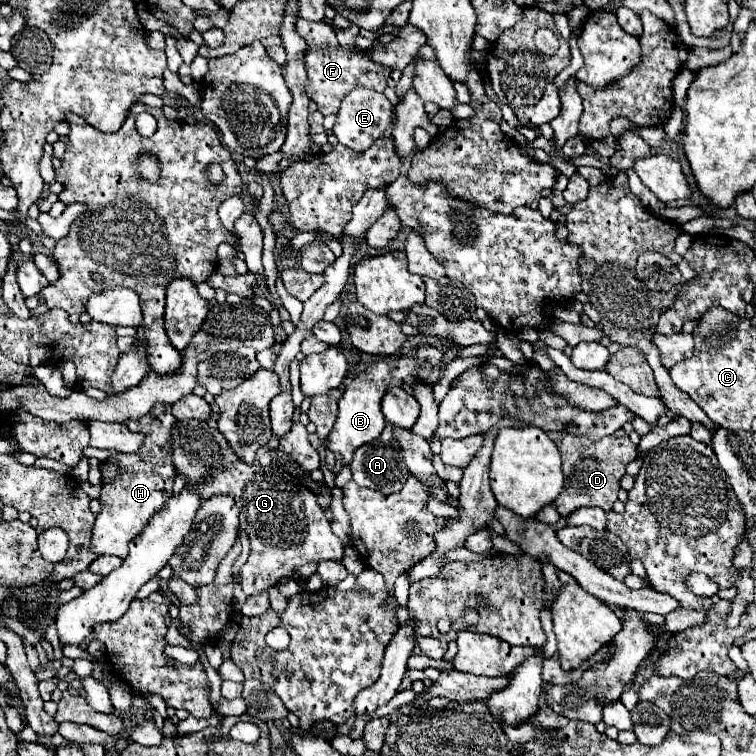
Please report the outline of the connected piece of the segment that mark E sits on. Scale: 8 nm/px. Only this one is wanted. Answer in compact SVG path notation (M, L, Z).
M358 86L352 92L348 92L346 98L342 100L342 106L340 106L340 112L338 112L338 118L336 118L332 132L340 144L344 144L356 152L364 152L390 128L392 110L394 108L386 100L384 94L370 90L370 88L364 88L364 86Z

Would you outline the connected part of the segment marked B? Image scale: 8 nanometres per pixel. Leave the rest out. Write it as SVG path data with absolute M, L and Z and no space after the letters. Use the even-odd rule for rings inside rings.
M420 346L414 354L406 356L406 358L382 358L378 362L372 362L366 372L358 374L344 390L342 398L340 398L340 410L338 410L338 418L334 422L334 428L330 432L330 436L326 438L326 448L332 454L340 454L342 464L350 464L352 462L352 454L356 452L356 448L360 448L362 444L368 444L372 440L376 440L384 426L386 420L382 416L380 410L380 400L386 394L386 388L390 386L412 386L412 382L416 378L420 380L430 380L430 382L438 382L440 376L444 374L444 368L440 364L442 352L434 346Z

